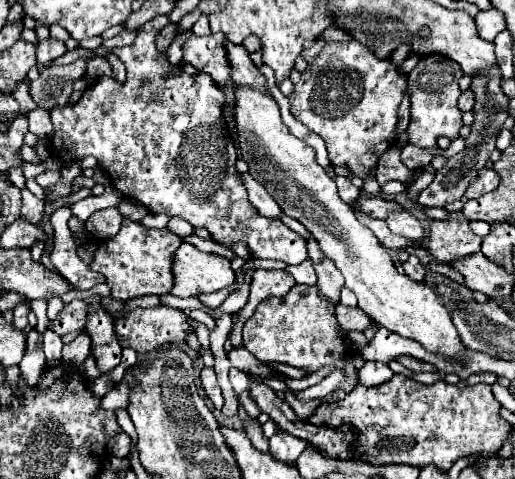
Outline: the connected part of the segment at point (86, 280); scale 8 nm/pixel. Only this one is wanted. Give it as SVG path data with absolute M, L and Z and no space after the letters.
M60 207L52 213L50 223L54 227L54 249L50 253L50 261L54 267L64 275L72 285L78 289L88 289L98 283L104 283L102 273L94 273L86 261L78 257L76 241L72 237L72 231L68 229L68 219L72 217L70 207Z

